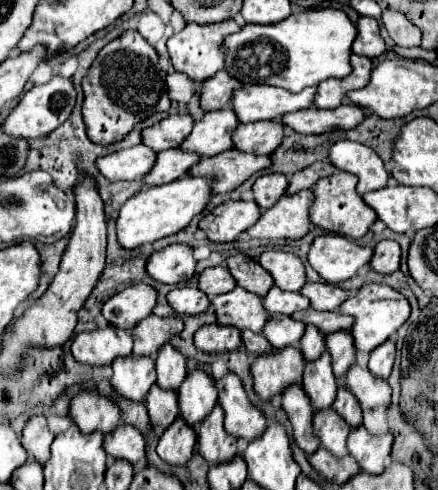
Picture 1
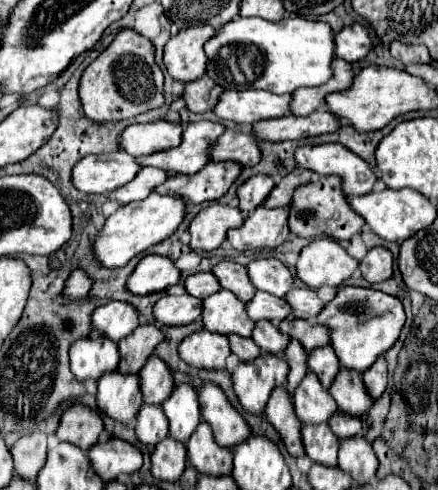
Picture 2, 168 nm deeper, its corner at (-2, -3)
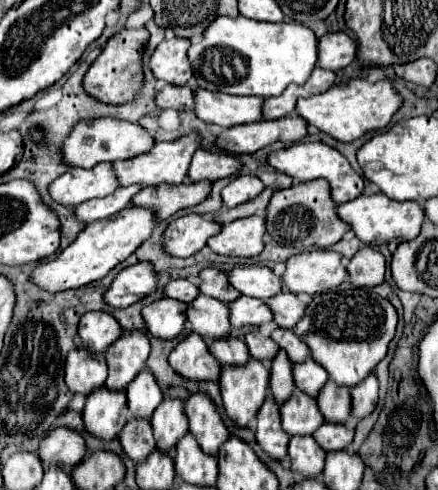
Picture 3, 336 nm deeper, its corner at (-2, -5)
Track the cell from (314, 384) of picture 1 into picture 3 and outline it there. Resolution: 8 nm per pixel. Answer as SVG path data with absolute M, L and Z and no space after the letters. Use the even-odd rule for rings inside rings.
M296 389L292 397L280 407L280 413L282 427L288 435L312 435L324 423L316 399L308 397L308 393L300 393L300 389Z

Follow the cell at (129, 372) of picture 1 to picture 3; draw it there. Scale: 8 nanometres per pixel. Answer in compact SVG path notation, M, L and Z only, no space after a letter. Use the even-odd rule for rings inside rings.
M108 387L96 389L96 393L88 395L82 413L84 427L96 437L114 439L126 425L126 409L128 397L124 397L124 391L108 391Z

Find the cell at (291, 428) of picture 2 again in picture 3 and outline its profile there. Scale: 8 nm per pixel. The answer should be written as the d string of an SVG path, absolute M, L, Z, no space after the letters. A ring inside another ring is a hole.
M268 393L264 405L258 411L258 419L256 419L256 441L262 445L262 449L282 461L288 457L288 441L290 437L284 433L282 425L280 425L280 405L276 405L272 401L272 395Z

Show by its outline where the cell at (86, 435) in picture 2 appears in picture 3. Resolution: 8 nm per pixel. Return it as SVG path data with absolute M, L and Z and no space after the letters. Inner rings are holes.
M58 427L40 441L38 455L44 467L64 465L72 469L80 463L80 459L84 459L86 443L80 431L70 429L70 427Z

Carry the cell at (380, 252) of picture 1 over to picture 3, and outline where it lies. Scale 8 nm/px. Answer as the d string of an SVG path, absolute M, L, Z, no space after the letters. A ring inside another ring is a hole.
M364 247L352 257L346 269L348 269L350 281L356 287L376 287L384 281L386 259L380 251L372 247Z

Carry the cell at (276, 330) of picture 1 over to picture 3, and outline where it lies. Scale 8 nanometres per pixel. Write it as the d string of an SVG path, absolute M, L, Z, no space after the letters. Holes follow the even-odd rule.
M258 329L250 331L246 337L244 337L248 349L250 349L250 355L254 359L260 359L264 361L266 365L272 363L272 357L276 357L276 353L280 351L280 347L270 339L270 337L264 337Z

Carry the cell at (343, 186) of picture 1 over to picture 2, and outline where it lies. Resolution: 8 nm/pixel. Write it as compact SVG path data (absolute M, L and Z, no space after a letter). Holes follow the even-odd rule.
M314 177L310 183L294 189L288 227L298 237L330 237L336 241L348 241L352 235L360 233L364 219L356 215L340 191L340 181L336 177Z

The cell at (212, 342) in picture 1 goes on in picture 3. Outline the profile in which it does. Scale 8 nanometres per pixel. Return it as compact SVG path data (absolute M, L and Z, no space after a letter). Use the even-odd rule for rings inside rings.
M198 333L186 335L174 347L168 361L176 373L198 381L216 381L222 369L222 365L216 359L212 359L206 341Z

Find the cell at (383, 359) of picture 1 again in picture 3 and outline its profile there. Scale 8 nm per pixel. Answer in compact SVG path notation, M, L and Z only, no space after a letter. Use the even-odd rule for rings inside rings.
M370 373L360 385L352 387L352 415L362 419L368 417L378 403L378 377L374 373Z

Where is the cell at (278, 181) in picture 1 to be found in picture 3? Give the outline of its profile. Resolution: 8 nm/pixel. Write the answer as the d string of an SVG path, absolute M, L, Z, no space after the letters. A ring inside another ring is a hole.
M240 175L230 185L224 187L222 201L226 207L236 207L236 205L242 205L242 203L258 197L260 191L264 191L264 183L258 177Z

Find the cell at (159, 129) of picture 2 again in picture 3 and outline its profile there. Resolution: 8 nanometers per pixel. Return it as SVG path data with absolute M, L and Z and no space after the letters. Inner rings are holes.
M102 117L102 119L94 119L94 121L80 121L74 127L72 135L64 141L64 159L72 167L90 169L102 161L114 163L120 159L136 157L140 153L148 153L148 149L152 149L154 143L156 143L154 137L142 125L112 119L112 117Z

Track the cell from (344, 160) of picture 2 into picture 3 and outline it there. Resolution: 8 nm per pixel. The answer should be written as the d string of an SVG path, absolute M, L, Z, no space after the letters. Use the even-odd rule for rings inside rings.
M296 143L288 149L280 149L280 151L272 151L268 155L268 163L280 171L286 173L298 181L312 181L318 177L328 179L330 189L332 189L332 199L334 203L346 203L352 201L354 197L358 197L364 189L364 179L352 169L352 165L348 163L348 159L342 153L336 153L336 149L324 145L324 143Z

